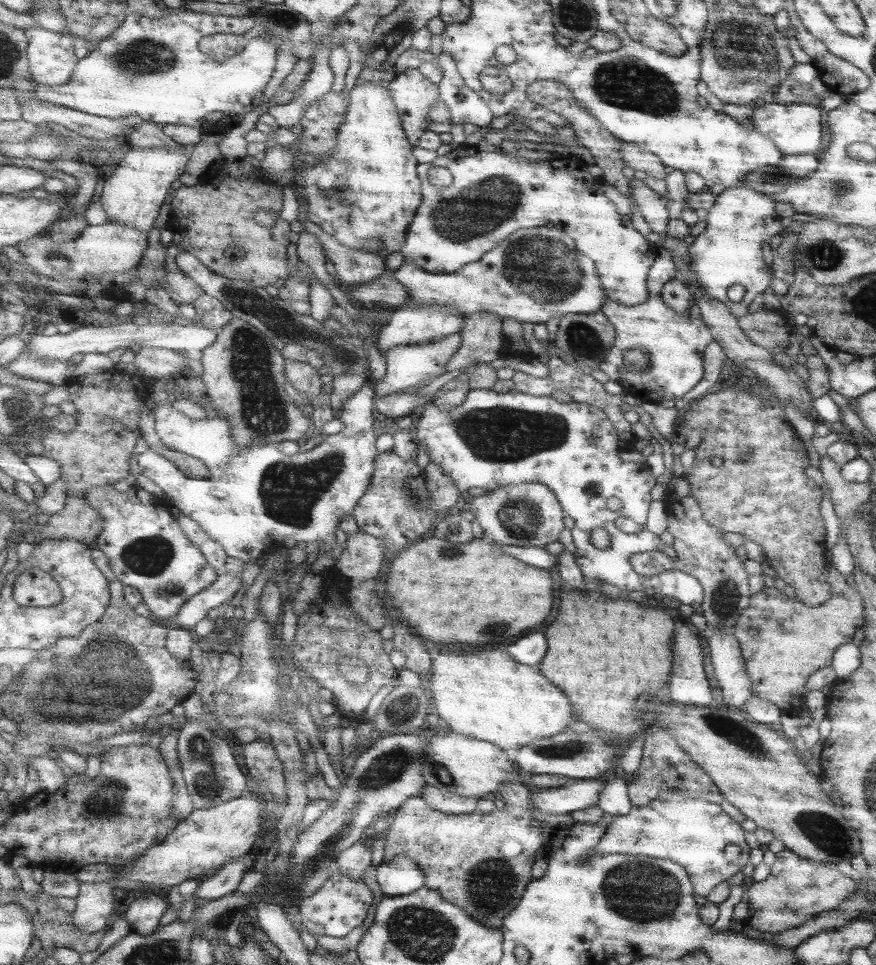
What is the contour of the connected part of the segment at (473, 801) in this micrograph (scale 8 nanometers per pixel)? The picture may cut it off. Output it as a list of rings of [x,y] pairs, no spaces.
[[[427,786],[421,794],[421,798],[427,800],[427,804],[435,810],[447,812],[447,814],[473,814],[477,810],[479,798],[467,798],[449,790],[441,790],[435,786]]]

